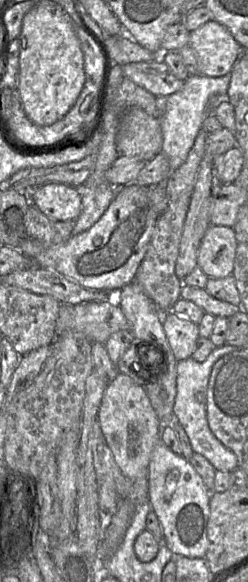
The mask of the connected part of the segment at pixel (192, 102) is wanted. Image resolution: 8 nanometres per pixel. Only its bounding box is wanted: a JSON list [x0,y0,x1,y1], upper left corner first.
[159,73,230,173]

